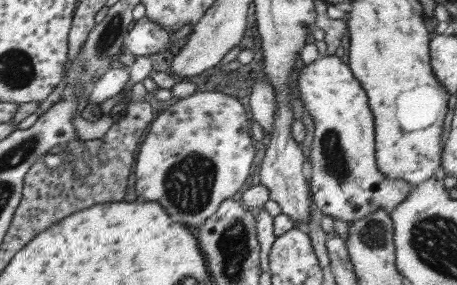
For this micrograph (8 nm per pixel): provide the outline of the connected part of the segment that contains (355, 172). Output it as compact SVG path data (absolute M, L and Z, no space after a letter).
M336 55L320 56L300 70L298 96L314 122L312 158L307 166L313 202L328 215L350 224L378 209L390 214L414 190L401 178L386 178L375 159L375 124L366 91L348 64Z

